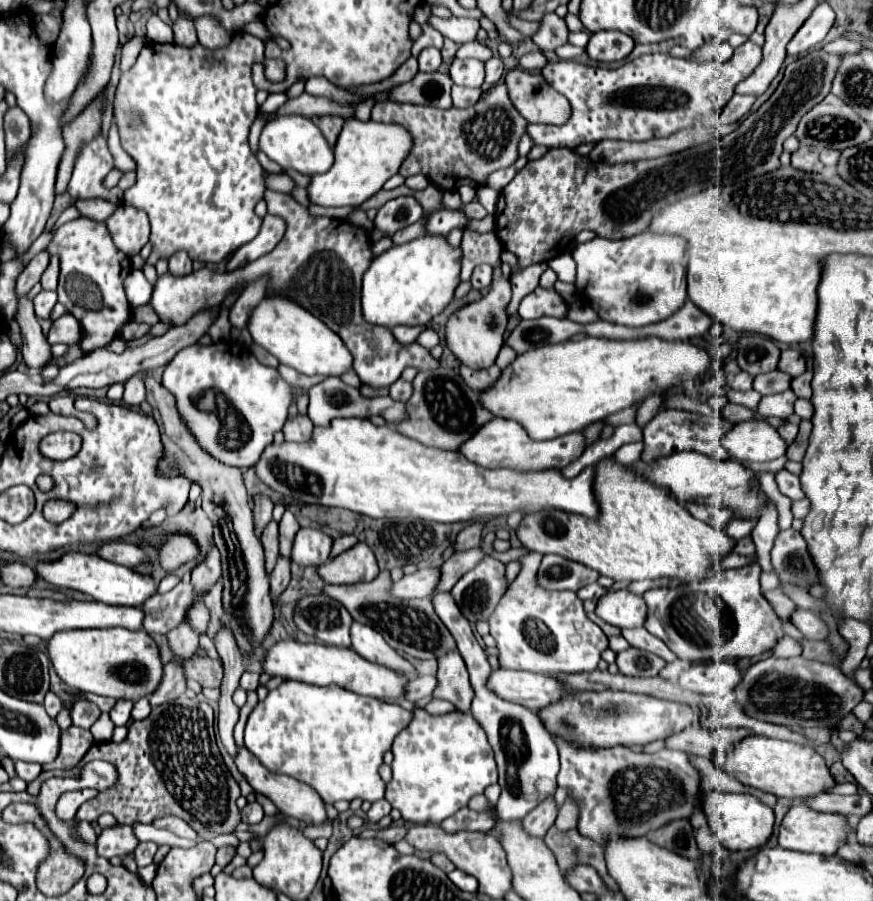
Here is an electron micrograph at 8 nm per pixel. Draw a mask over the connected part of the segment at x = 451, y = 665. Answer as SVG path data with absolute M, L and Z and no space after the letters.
M452 649L446 655L438 657L438 689L434 691L436 699L446 699L456 705L460 711L470 711L470 699L474 691L468 681L468 671L462 655Z

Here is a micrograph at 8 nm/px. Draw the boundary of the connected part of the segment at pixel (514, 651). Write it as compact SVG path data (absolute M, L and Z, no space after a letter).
M528 551L518 559L520 573L490 615L490 635L498 647L498 669L524 669L544 675L588 673L598 667L608 637L588 619L582 599L574 591L542 591L534 585L534 571L542 555Z

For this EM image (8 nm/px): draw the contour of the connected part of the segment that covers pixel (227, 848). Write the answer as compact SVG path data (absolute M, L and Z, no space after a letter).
M224 845L224 847L220 847L220 849L217 850L216 864L226 867L234 855L236 855L236 847L232 847L232 845Z

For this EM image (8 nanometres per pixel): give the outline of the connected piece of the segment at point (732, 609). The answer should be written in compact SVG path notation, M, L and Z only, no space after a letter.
M752 563L742 569L720 571L702 583L650 589L644 593L648 605L644 627L662 639L680 659L688 661L730 661L772 651L786 637L784 621L762 597L758 579L760 565Z

